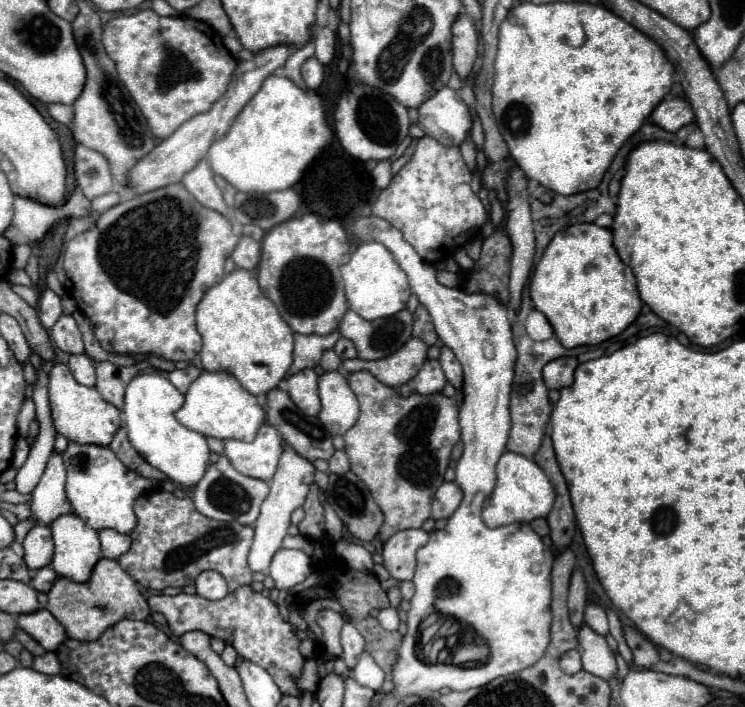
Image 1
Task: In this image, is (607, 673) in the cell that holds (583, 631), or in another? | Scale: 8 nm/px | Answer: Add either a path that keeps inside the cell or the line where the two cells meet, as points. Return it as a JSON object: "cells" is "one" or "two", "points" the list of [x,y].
{"cells":"one","points":[[596,651]]}

